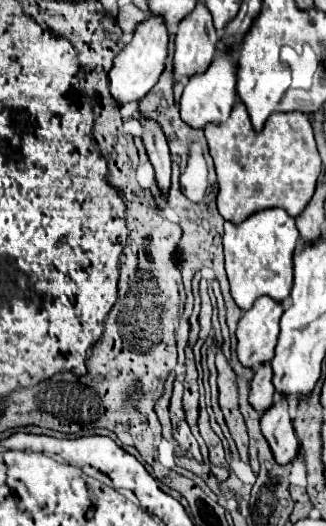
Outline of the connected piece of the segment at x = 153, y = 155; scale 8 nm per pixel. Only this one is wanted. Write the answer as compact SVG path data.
M140 119L140 123L144 127L142 141L146 145L148 159L154 167L154 171L156 171L158 189L166 197L168 191L170 191L170 173L172 173L172 161L170 161L170 151L168 151L166 137L162 135L162 131L156 123L150 123L148 119Z

